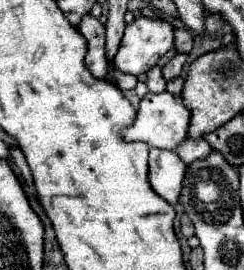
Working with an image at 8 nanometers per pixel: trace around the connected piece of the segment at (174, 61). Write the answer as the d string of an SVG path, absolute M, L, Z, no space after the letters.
M178 53L174 55L164 67L162 67L162 75L164 75L164 81L172 81L174 77L178 77L182 73L182 67L184 67L184 61L186 61L186 55L184 53Z

